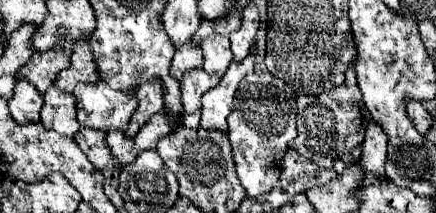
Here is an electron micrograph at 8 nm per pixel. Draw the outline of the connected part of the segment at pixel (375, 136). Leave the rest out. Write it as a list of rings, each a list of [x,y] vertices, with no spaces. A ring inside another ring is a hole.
[[[371,121],[365,133],[363,141],[363,153],[361,153],[361,167],[377,175],[379,179],[385,177],[385,159],[387,159],[387,135],[377,125],[377,121]]]

